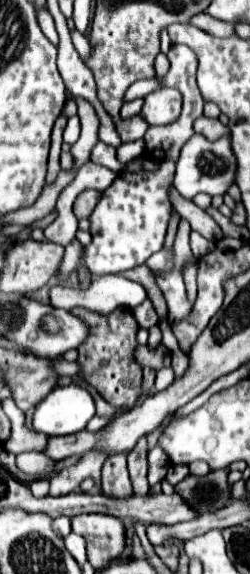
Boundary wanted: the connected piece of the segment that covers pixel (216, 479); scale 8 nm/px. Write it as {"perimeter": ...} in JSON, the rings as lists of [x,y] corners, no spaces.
{"perimeter":[[[216,470],[204,478],[186,476],[174,488],[200,514],[216,512],[216,510],[224,508],[226,500],[230,498],[228,470]]]}

